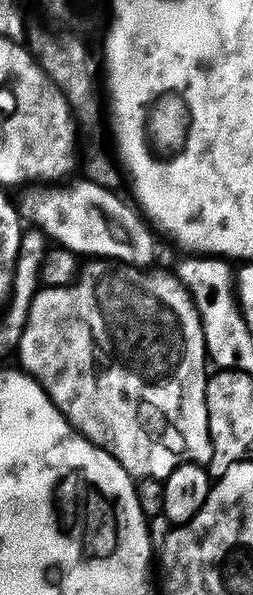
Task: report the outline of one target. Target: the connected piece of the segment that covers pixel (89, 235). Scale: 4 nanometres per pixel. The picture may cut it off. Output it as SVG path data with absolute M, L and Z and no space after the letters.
M93 182L87 184L69 184L64 186L33 186L29 193L21 200L21 212L30 220L36 231L44 232L50 241L62 244L69 252L74 252L80 258L104 258L121 262L130 255L130 248L124 239L105 240L105 236L113 231L113 226L104 216L100 208L98 185Z

